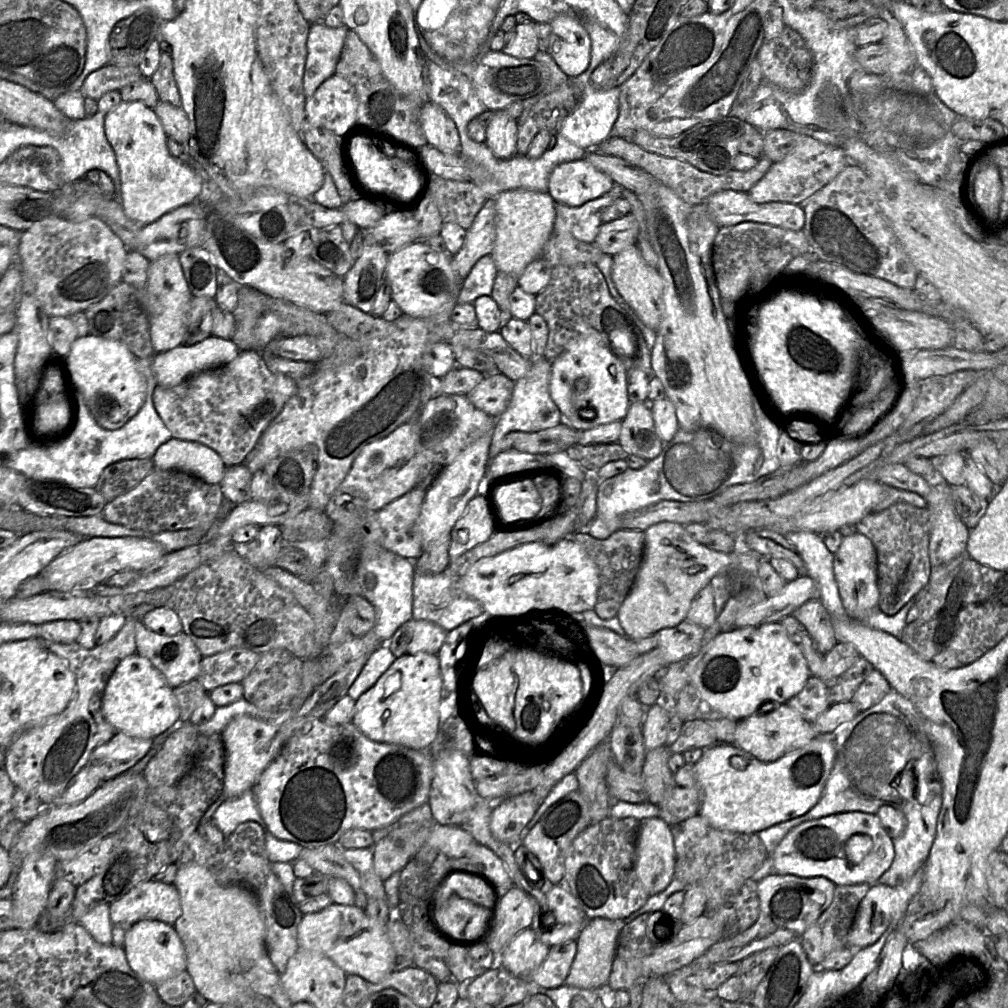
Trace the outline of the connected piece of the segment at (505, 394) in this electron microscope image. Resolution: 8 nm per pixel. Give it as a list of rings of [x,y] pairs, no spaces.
[[[502,373],[485,376],[484,379],[468,392],[467,398],[478,409],[498,417],[508,407],[512,398],[515,381]]]

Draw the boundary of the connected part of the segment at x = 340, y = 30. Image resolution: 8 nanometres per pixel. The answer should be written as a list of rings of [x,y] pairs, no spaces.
[[[321,21],[310,25],[303,74],[306,98],[312,96],[323,81],[335,74],[348,30],[345,25],[330,28]]]

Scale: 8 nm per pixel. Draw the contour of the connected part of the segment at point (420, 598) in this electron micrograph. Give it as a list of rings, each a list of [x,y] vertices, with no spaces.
[[[415,566],[412,596],[413,619],[433,622],[448,632],[466,621],[485,616],[482,605],[459,587],[459,578],[451,576],[447,569],[440,574],[423,574],[417,572]]]

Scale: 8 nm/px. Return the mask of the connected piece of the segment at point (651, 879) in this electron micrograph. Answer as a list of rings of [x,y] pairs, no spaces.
[[[660,817],[640,821],[635,871],[649,896],[663,891],[674,879],[675,848],[671,827]]]

